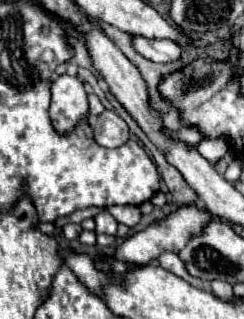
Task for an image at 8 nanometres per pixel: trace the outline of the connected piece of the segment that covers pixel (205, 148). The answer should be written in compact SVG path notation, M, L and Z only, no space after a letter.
M204 140L204 142L200 142L200 146L198 146L198 152L206 158L206 160L210 160L212 164L216 162L216 160L220 160L226 152L228 152L228 142L226 140Z

